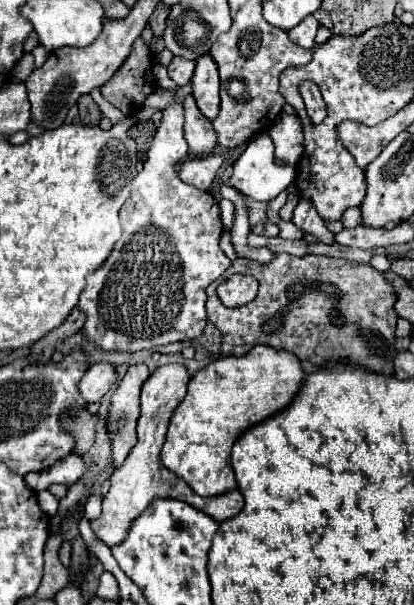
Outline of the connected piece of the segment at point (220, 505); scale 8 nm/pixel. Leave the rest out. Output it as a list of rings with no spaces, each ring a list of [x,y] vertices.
[[[171,363],[171,365],[163,365],[163,367],[155,369],[155,373],[141,387],[141,417],[139,417],[139,425],[137,425],[139,441],[133,447],[133,451],[129,453],[129,457],[125,459],[125,465],[121,469],[115,469],[115,473],[111,477],[111,491],[103,497],[103,513],[97,521],[91,523],[95,535],[101,541],[105,541],[107,547],[113,547],[119,541],[123,541],[125,533],[129,529],[129,521],[133,521],[133,517],[137,517],[157,497],[185,501],[191,507],[207,513],[209,517],[213,517],[219,523],[225,519],[231,519],[233,515],[237,515],[243,509],[243,495],[237,489],[227,491],[217,497],[199,497],[197,493],[193,493],[189,489],[189,485],[185,485],[177,475],[167,471],[159,461],[159,451],[165,441],[167,423],[171,419],[171,413],[175,411],[175,405],[185,397],[187,383],[189,383],[187,367],[181,363]]]

